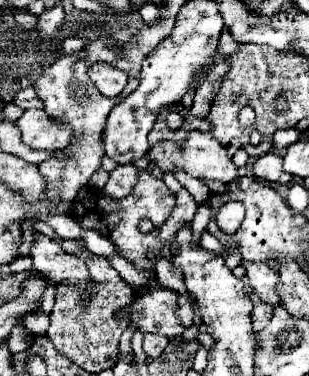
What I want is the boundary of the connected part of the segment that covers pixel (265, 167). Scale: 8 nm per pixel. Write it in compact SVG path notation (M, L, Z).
M266 154L266 156L258 158L252 166L252 174L256 178L262 178L266 182L276 182L276 184L288 184L292 180L292 176L288 176L288 172L284 172L282 158L278 154Z

